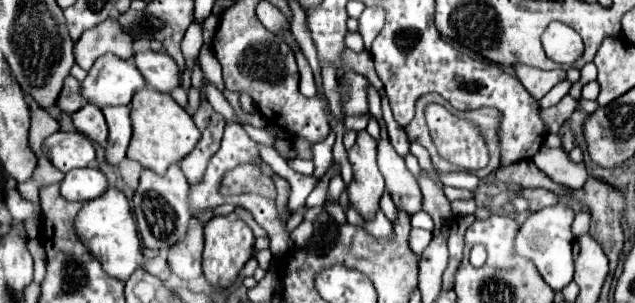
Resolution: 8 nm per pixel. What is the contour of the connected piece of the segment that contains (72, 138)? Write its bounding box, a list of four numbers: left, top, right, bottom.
[44,132,96,172]

